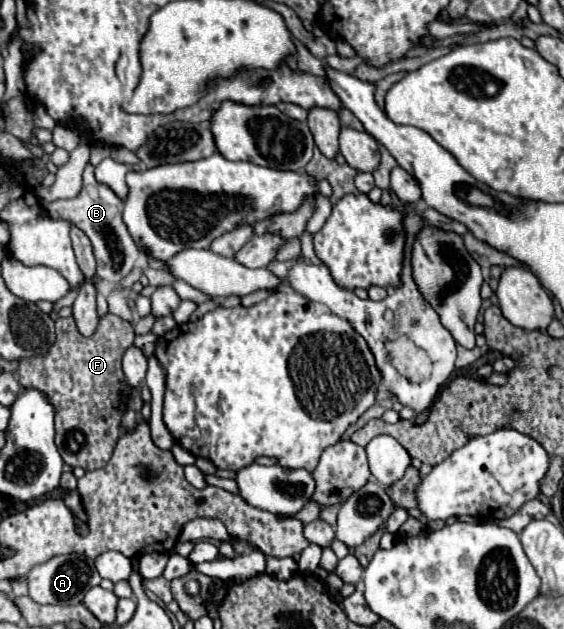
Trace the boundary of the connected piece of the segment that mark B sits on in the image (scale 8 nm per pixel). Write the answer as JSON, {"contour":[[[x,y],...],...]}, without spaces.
{"contour":[[[90,163],[84,169],[84,187],[78,197],[44,205],[44,211],[50,217],[66,219],[66,221],[78,225],[90,237],[94,255],[96,255],[96,263],[98,263],[96,277],[102,281],[110,281],[110,283],[120,283],[132,271],[136,259],[140,257],[140,251],[122,221],[122,205],[124,203],[112,193],[112,189],[108,189],[106,185],[100,185],[94,179],[94,167]]]}

